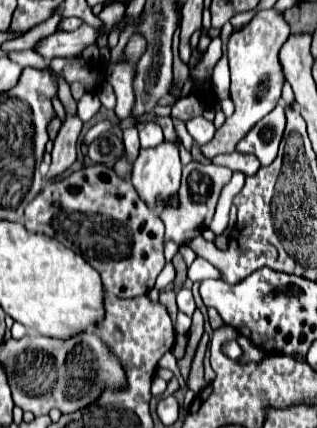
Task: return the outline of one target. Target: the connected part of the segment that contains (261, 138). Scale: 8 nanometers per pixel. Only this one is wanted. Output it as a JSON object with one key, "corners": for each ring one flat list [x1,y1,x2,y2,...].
{"corners":[[280,102,270,116,266,116,262,122,258,122,242,142,238,142,236,150,238,152,250,152,254,154,262,166,272,164,272,160,278,154,278,144,284,136,286,128,286,112,284,112,284,102]]}

